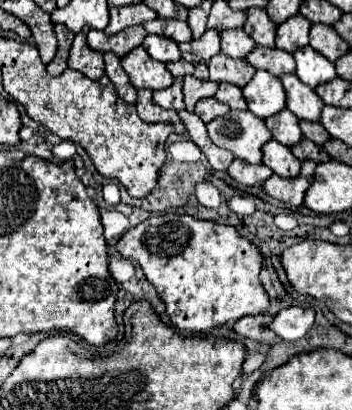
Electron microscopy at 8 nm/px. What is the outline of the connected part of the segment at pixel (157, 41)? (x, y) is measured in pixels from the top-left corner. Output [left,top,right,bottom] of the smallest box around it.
[142,35,180,63]

